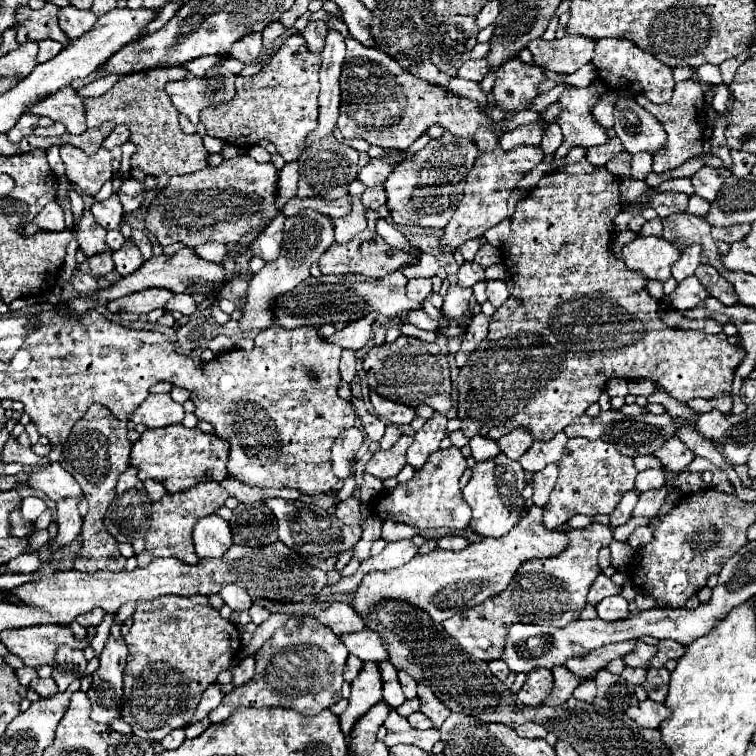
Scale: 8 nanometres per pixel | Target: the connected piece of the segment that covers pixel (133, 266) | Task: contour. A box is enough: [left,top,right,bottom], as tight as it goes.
[113,238,143,276]

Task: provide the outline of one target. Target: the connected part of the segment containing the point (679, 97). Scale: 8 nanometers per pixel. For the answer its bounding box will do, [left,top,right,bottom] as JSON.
[635,80,707,174]

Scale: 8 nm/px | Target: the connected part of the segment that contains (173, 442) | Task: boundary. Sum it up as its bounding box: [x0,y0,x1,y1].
[131,424,229,492]

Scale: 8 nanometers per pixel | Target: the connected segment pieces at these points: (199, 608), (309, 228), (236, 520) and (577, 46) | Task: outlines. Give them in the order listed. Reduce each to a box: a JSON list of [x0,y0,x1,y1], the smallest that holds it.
[[121,596,241,740],[239,208,335,330],[229,502,277,546],[527,36,595,74]]

